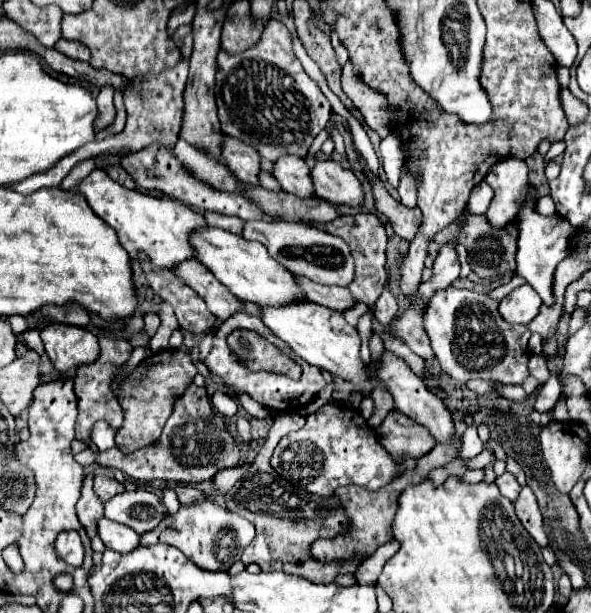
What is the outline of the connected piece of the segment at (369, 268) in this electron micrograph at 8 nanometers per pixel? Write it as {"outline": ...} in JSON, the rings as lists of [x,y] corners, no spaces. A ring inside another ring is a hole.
{"outline":[[[355,213],[355,215],[341,215],[335,221],[329,223],[317,223],[311,221],[307,223],[315,229],[321,229],[325,233],[337,235],[341,237],[353,251],[353,257],[357,259],[357,267],[355,267],[355,279],[353,283],[349,283],[349,291],[357,301],[363,301],[365,305],[373,307],[377,297],[383,291],[383,285],[387,283],[387,271],[385,271],[385,247],[387,247],[387,233],[383,223],[375,217],[375,215],[367,215],[367,213]],[[363,259],[363,261],[361,261]]]}

